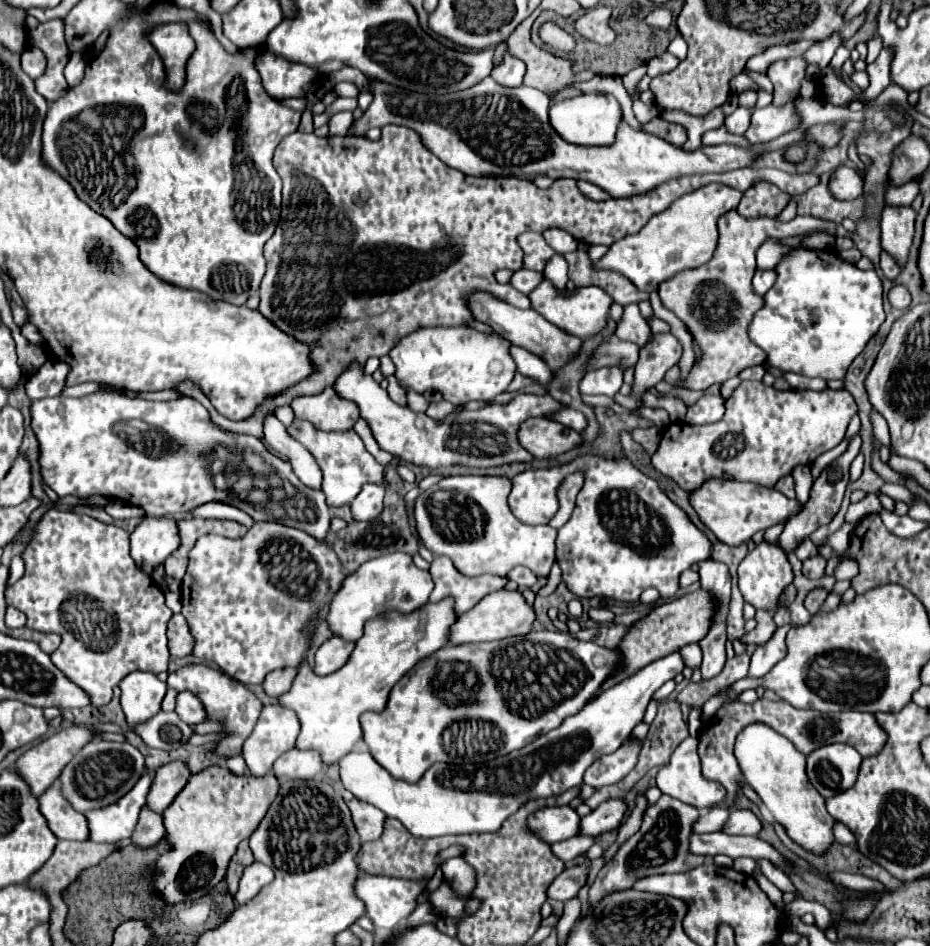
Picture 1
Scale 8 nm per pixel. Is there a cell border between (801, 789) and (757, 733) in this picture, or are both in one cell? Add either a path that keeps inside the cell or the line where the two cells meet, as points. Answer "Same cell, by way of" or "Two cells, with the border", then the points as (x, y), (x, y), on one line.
Same cell, by way of (778, 775), (766, 761)

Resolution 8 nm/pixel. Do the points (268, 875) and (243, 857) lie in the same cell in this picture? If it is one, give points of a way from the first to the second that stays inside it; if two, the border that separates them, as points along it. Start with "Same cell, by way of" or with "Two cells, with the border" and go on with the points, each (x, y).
Two cells, with the border (233, 895), (238, 891), (239, 879), (244, 868), (255, 861)

